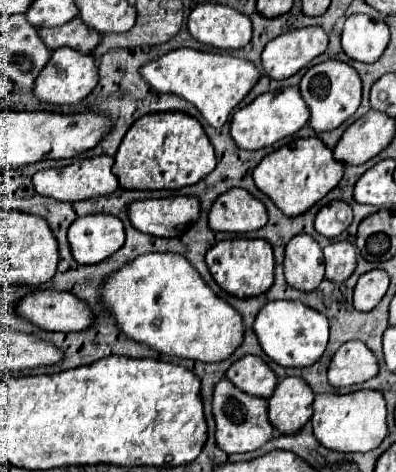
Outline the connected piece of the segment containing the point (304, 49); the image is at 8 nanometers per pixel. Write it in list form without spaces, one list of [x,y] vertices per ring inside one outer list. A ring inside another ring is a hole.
[[[322,27],[292,29],[272,39],[262,53],[264,73],[272,79],[286,79],[306,67],[328,47],[328,35]]]

